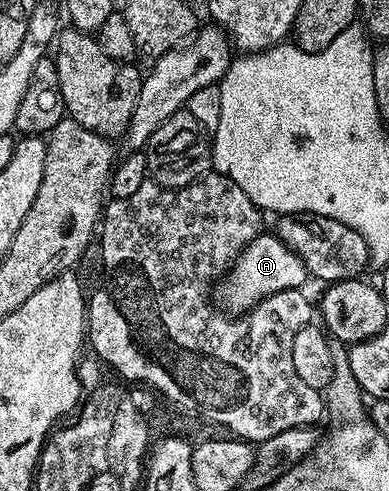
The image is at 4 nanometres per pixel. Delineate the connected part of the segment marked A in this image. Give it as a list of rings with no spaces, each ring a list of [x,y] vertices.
[[[260,233],[253,241],[249,241],[247,246],[243,248],[242,253],[233,260],[229,268],[229,274],[231,276],[228,277],[227,284],[223,287],[224,304],[222,303],[222,306],[231,313],[242,313],[250,310],[267,295],[272,295],[278,291],[293,291],[302,288],[304,286],[302,283],[308,282],[309,279],[307,266],[303,264],[301,257],[295,251],[288,249],[280,241],[278,235],[274,233]]]

